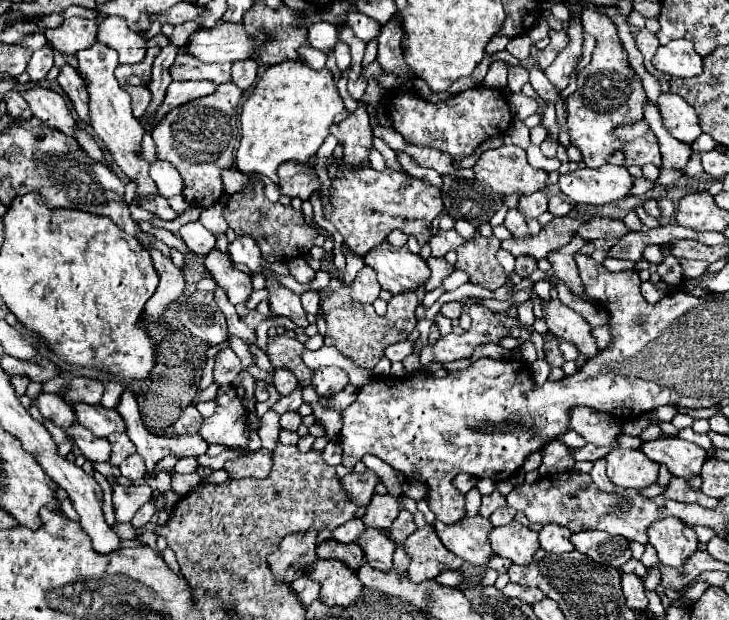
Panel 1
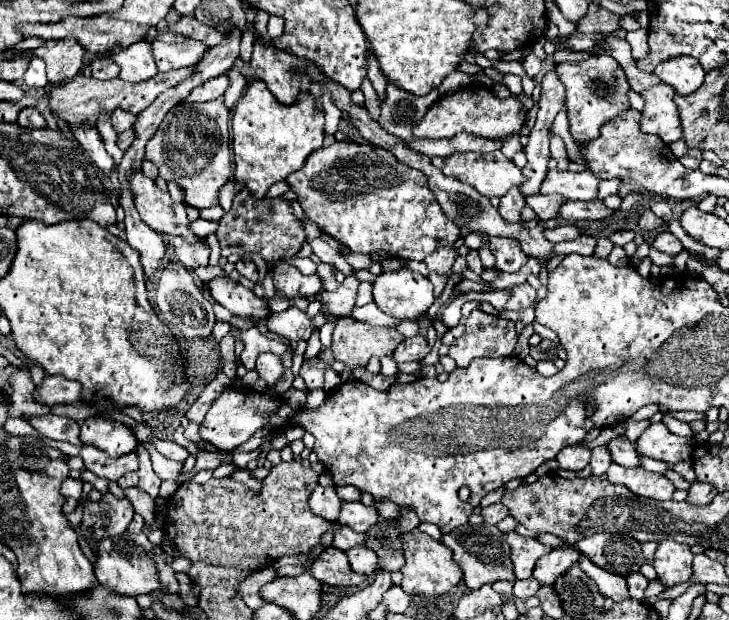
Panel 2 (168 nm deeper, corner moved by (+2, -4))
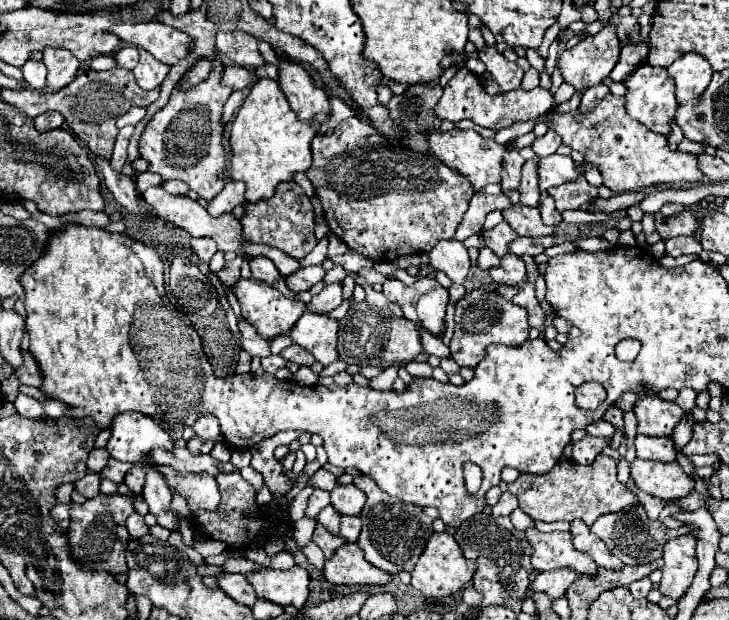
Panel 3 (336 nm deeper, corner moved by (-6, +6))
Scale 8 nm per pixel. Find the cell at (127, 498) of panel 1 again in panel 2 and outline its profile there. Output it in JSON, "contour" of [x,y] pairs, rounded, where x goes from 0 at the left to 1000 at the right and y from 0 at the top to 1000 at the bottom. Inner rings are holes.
{"contour":[[[154,795],[140,798],[134,811],[118,811],[118,837],[137,869],[167,863],[181,834],[181,811],[176,805],[162,805]]]}

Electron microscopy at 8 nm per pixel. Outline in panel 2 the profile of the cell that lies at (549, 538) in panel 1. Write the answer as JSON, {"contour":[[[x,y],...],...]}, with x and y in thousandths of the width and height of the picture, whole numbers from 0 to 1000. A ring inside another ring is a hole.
{"contour":[[[771,882],[771,885],[757,885],[752,895],[741,898],[735,915],[733,915],[733,934],[741,944],[760,944],[768,927],[785,915],[785,908],[796,898],[796,889],[790,882]]]}

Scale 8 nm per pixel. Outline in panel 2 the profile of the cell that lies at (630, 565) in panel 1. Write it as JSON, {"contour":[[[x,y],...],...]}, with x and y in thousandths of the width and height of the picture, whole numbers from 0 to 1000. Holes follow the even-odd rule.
{"contour":[[[867,924],[861,927],[861,956],[864,956],[864,966],[872,966],[872,969],[881,969],[883,966],[883,950],[889,944],[889,934],[881,927],[881,924]]]}

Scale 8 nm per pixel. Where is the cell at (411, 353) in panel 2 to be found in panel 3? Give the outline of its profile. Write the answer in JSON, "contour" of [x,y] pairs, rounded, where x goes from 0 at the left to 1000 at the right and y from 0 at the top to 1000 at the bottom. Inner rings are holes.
{"contour":[[[576,531],[576,553],[579,553],[582,569],[587,569],[587,573],[598,573],[598,576],[615,576],[617,573],[617,563],[606,553],[606,547],[601,540],[587,537],[584,531]]]}

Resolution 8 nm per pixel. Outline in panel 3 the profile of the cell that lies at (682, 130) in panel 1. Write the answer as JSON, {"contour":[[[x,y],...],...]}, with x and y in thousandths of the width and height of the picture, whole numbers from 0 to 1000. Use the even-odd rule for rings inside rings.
{"contour":[[[878,105],[867,121],[861,121],[856,127],[856,137],[861,140],[861,153],[859,153],[859,169],[861,169],[861,185],[878,198],[883,198],[889,208],[916,218],[925,198],[925,185],[930,176],[930,163],[927,163],[927,137],[922,131],[922,124],[916,121],[916,115],[911,108],[897,108],[897,105]]]}

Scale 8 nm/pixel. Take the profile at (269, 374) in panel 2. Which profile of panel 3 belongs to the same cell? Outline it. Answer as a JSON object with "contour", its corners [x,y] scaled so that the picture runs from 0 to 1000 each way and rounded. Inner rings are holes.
{"contour":[[[337,518],[326,521],[329,537],[332,537],[332,561],[347,574],[358,577],[370,573],[370,550],[365,544],[357,544],[357,537],[351,537],[351,531],[346,531],[346,524],[340,524]]]}

